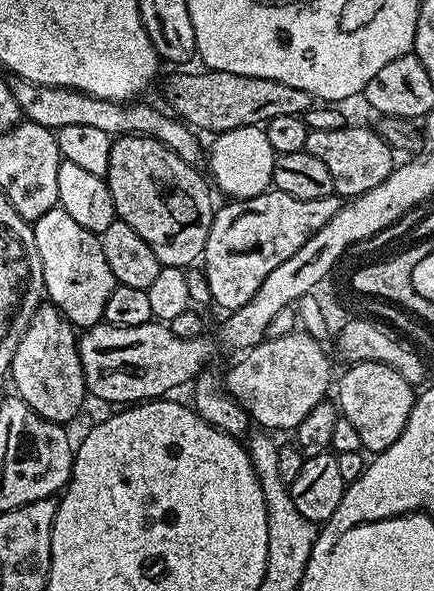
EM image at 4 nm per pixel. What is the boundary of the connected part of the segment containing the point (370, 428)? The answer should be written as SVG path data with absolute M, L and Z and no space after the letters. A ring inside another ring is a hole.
M354 363L347 369L349 371L338 379L338 410L342 418L350 421L354 429L358 429L358 437L362 437L362 448L365 452L379 453L390 449L390 445L398 441L402 429L406 429L406 421L416 404L417 392L413 384L408 383L402 373L390 369L390 365Z

